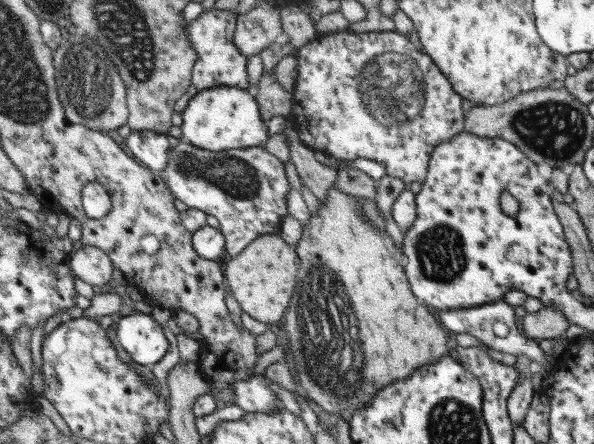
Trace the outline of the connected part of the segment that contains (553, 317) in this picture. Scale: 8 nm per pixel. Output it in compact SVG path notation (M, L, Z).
M543 304L541 309L536 312L526 313L523 320L521 320L521 330L523 334L530 339L552 339L555 338L555 336L564 334L568 328L569 324L564 319L565 316L563 316L559 310L555 310L555 308L549 306L549 304Z

